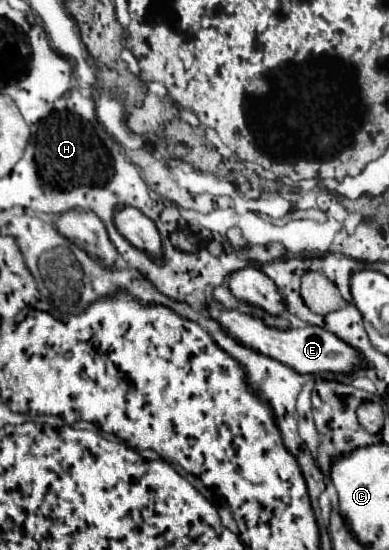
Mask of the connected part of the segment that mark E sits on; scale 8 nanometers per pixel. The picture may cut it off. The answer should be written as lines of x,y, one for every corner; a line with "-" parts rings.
208,301
206,311
208,315
238,343
242,343
244,347
250,347
262,355
268,355
288,367
292,367
298,373
350,373
354,367
360,365
360,355
356,349
352,349
350,345
346,345
344,341
340,341
336,335
332,335
330,331
322,329
322,327
314,327
314,325
306,325
300,329
280,329
280,327
270,327
264,323
264,319
242,313
238,309
216,309
214,305
218,305
216,301

